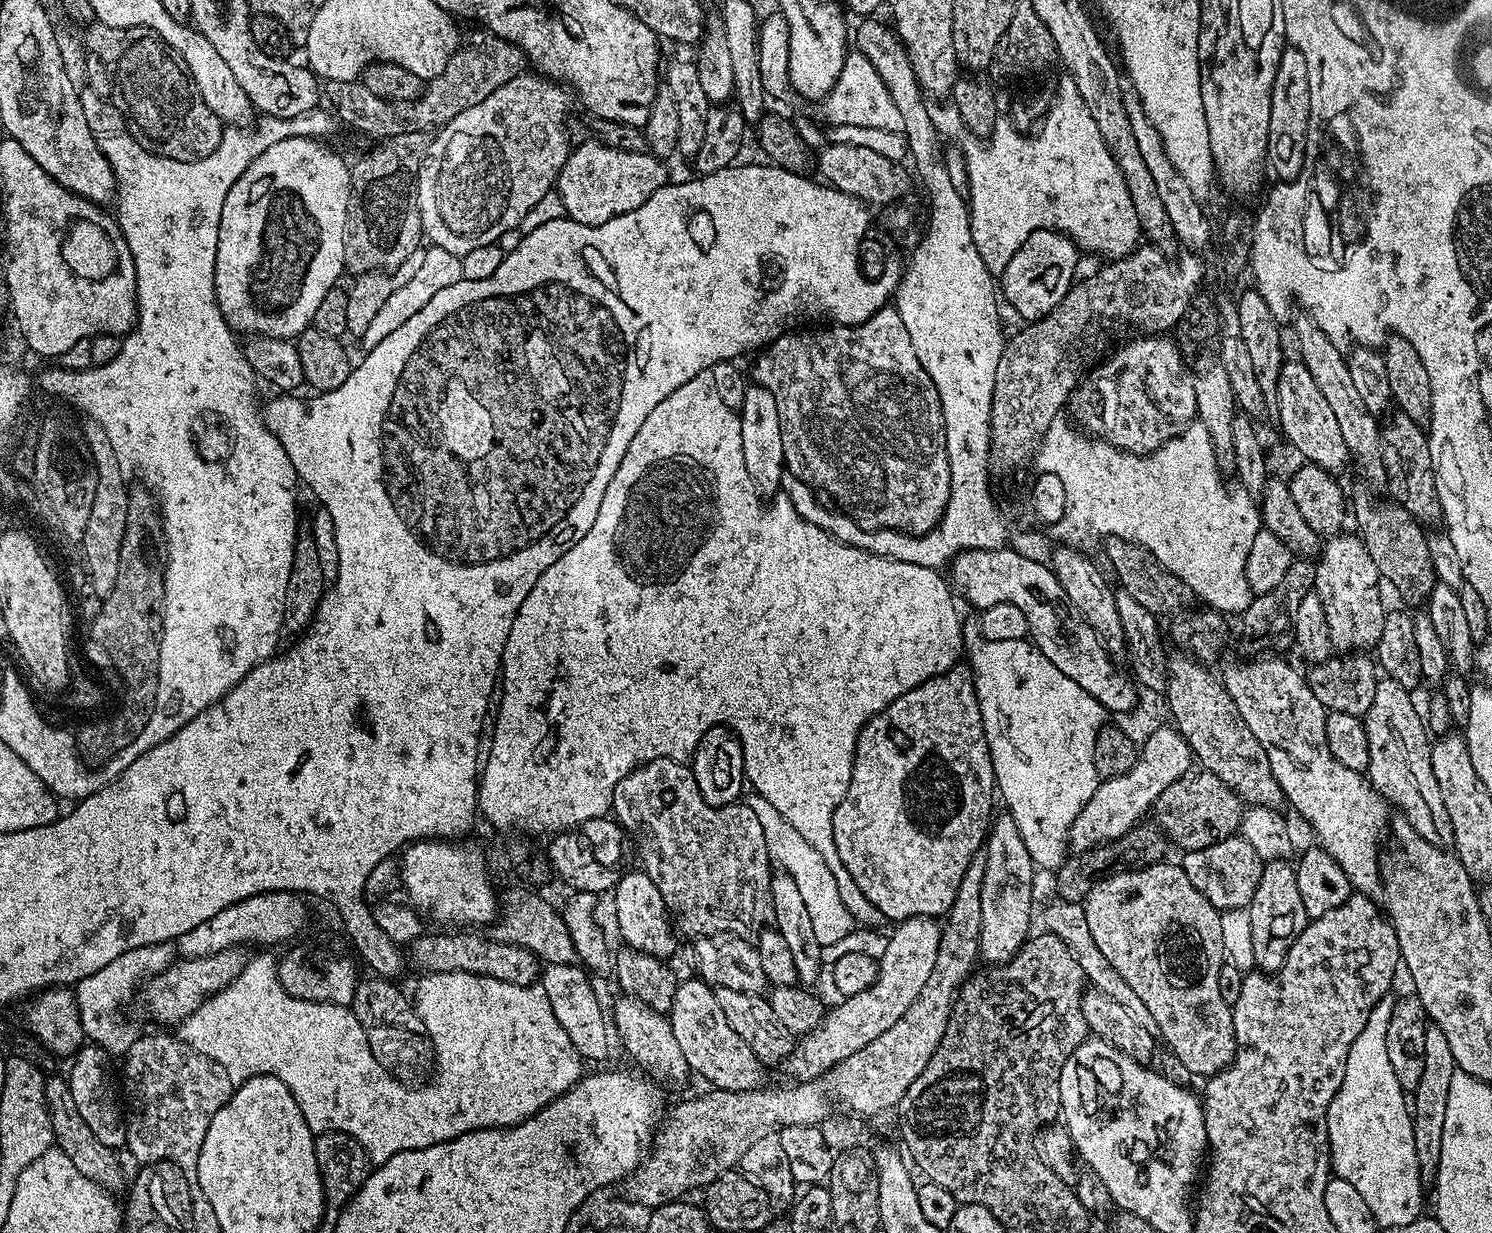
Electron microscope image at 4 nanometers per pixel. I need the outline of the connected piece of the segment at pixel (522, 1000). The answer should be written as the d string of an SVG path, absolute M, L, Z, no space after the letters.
M256 956L245 963L244 968L233 980L220 992L214 992L207 1000L202 1001L188 1017L180 1021L179 1029L184 1029L182 1039L185 1044L191 1044L198 1054L208 1056L214 1063L219 1064L222 1071L230 1078L247 1078L249 1076L277 1076L294 1094L294 1102L298 1102L298 1110L306 1118L306 1126L310 1126L313 1134L321 1132L345 1132L350 1138L354 1138L364 1147L369 1161L373 1165L385 1164L392 1156L394 1145L392 1140L412 1140L408 1142L439 1142L441 1140L453 1140L463 1132L477 1132L489 1126L509 1128L512 1124L520 1124L526 1118L530 1118L536 1111L546 1107L555 1096L563 1096L580 1080L580 1073L586 1068L585 1061L578 1058L576 1047L569 1044L566 1038L566 1030L558 1026L558 1022L552 1018L550 998L544 996L543 987L530 984L514 986L510 982L502 982L498 978L481 978L469 972L429 972L426 978L416 988L414 995L414 1007L420 1020L426 1026L428 1035L432 1038L432 1050L435 1059L440 1064L440 1077L433 1084L428 1084L424 1092L417 1092L416 1087L409 1087L404 1082L394 1082L393 1077L385 1073L381 1064L377 1064L374 1054L369 1052L366 1038L360 1030L358 1018L350 1010L346 1010L337 1004L319 1004L318 1002L298 1002L286 990L281 988L280 979L274 971L274 960L268 956Z

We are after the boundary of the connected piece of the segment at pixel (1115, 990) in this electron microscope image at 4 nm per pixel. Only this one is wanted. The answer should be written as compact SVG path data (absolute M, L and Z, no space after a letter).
M1052 898L1052 901L1044 908L1042 928L1043 931L1056 936L1062 942L1066 942L1066 946L1072 952L1072 957L1076 959L1078 966L1084 971L1084 980L1087 983L1092 983L1089 985L1095 991L1114 998L1114 1002L1118 1002L1118 1006L1126 1006L1126 1010L1130 1010L1130 1014L1134 1014L1134 1018L1140 1020L1142 1026L1146 1026L1146 1030L1156 1032L1156 1024L1150 1018L1146 1006L1142 1006L1142 998L1138 998L1138 994L1134 994L1134 990L1130 990L1130 986L1126 986L1126 978L1122 978L1122 974L1118 974L1118 970L1114 970L1114 966L1110 966L1110 962L1106 962L1106 954L1102 954L1102 950L1098 950L1098 946L1094 946L1090 926L1086 926L1083 903L1072 904L1069 900Z

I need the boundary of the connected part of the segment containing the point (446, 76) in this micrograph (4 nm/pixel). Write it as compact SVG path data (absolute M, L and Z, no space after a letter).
M476 30L472 37L465 39L456 53L447 60L442 74L427 81L424 93L417 100L390 102L380 100L367 90L359 80L350 82L327 81L322 92L328 95L331 111L338 117L341 125L349 124L356 132L375 138L391 138L406 134L423 134L427 128L439 130L449 124L462 110L478 106L482 98L490 98L498 86L506 86L510 78L521 75L526 68L524 51L509 40L502 39L487 30Z

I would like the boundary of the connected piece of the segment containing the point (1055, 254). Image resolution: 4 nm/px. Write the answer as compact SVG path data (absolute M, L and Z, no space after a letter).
M1043 228L1032 232L1026 242L1010 258L1002 273L1004 296L1012 303L1012 308L1024 319L1024 322L1041 320L1050 314L1062 302L1062 298L1072 287L1076 276L1076 243L1063 232L1053 232Z

